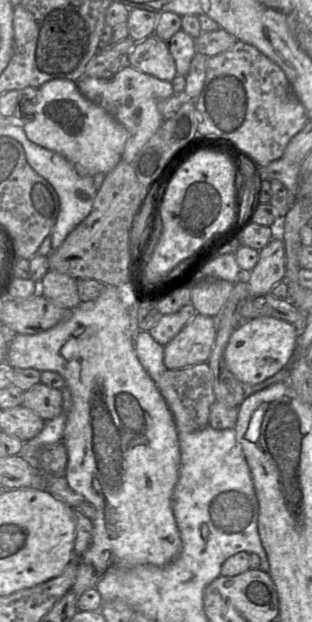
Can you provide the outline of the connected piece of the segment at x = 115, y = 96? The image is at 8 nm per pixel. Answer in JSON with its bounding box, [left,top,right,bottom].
[76,65,174,164]

